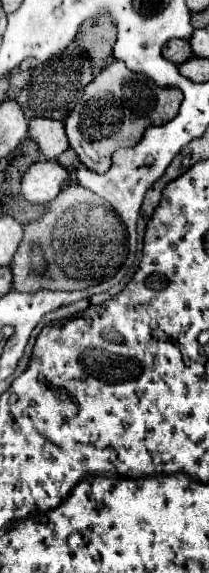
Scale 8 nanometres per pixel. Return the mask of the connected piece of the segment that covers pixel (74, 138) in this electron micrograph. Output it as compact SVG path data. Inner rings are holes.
M112 61L96 73L90 85L86 85L82 101L64 121L66 135L70 147L90 171L106 173L116 149L134 147L150 125L164 125L172 121L178 109L180 95L176 95L174 87L158 87L146 75L130 71L122 61Z

